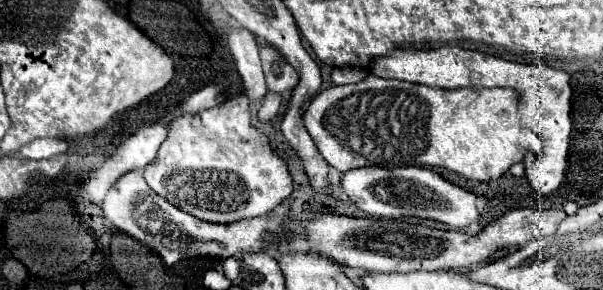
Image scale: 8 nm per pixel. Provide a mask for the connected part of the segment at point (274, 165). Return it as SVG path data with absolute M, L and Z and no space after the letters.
M247 96L231 98L195 116L177 118L157 158L143 168L149 188L183 212L217 224L263 216L293 190L285 162L273 154L269 138L251 126Z

